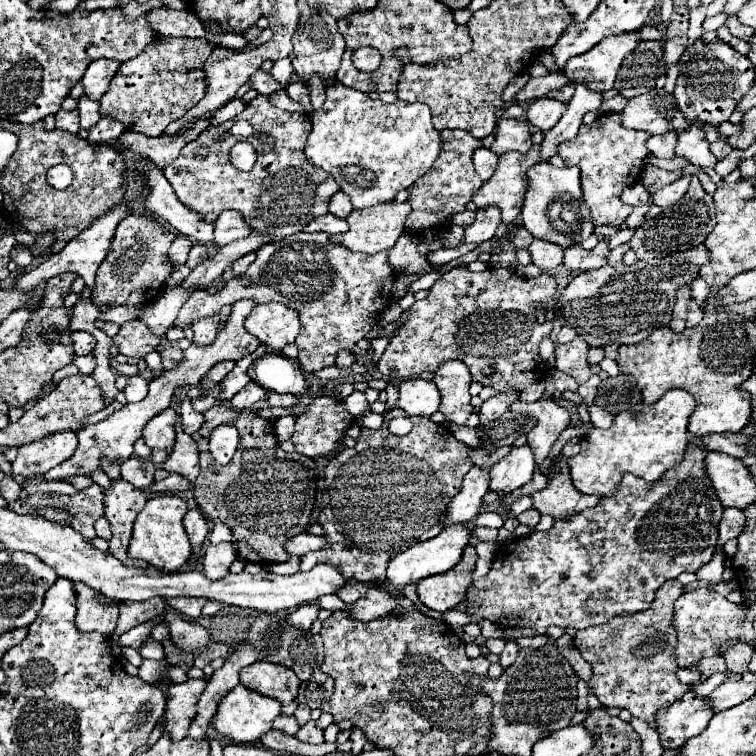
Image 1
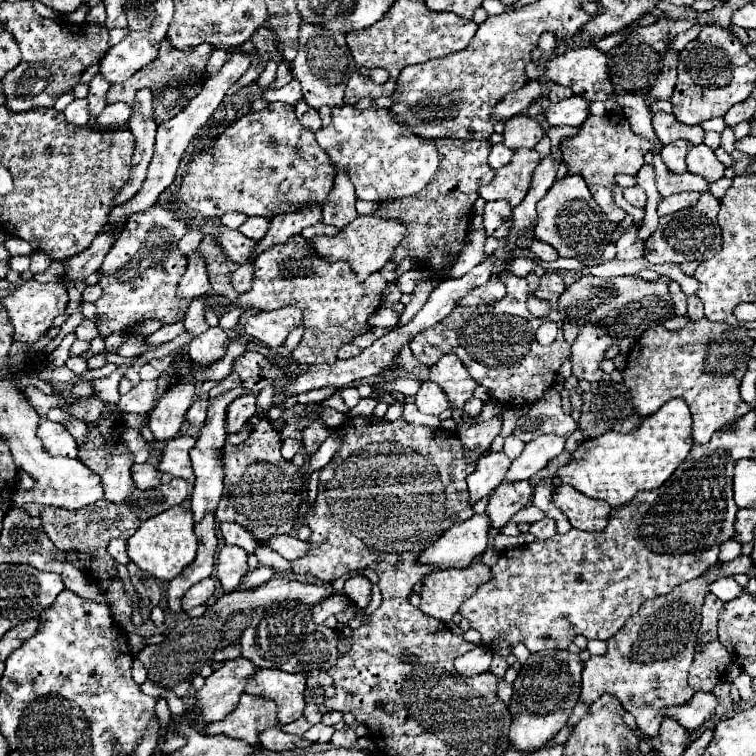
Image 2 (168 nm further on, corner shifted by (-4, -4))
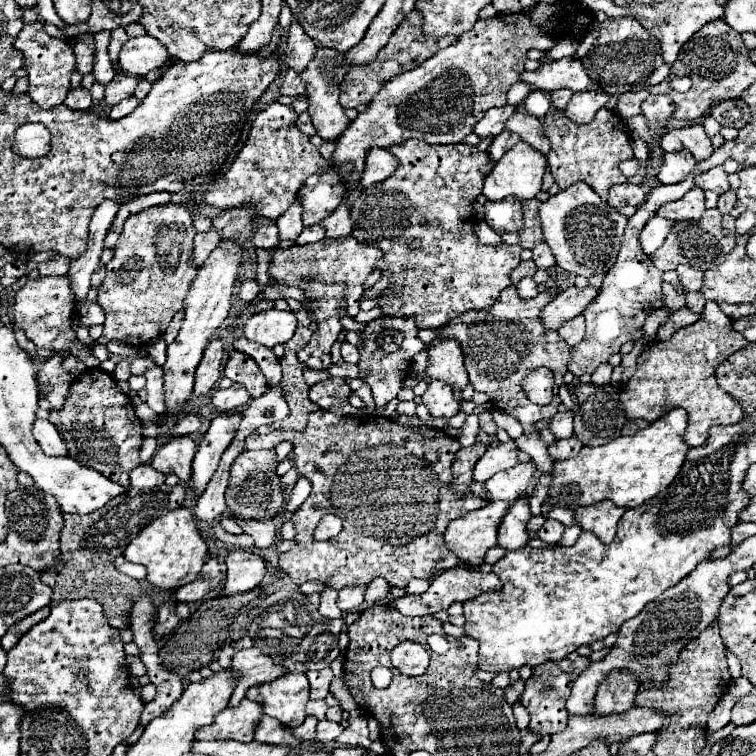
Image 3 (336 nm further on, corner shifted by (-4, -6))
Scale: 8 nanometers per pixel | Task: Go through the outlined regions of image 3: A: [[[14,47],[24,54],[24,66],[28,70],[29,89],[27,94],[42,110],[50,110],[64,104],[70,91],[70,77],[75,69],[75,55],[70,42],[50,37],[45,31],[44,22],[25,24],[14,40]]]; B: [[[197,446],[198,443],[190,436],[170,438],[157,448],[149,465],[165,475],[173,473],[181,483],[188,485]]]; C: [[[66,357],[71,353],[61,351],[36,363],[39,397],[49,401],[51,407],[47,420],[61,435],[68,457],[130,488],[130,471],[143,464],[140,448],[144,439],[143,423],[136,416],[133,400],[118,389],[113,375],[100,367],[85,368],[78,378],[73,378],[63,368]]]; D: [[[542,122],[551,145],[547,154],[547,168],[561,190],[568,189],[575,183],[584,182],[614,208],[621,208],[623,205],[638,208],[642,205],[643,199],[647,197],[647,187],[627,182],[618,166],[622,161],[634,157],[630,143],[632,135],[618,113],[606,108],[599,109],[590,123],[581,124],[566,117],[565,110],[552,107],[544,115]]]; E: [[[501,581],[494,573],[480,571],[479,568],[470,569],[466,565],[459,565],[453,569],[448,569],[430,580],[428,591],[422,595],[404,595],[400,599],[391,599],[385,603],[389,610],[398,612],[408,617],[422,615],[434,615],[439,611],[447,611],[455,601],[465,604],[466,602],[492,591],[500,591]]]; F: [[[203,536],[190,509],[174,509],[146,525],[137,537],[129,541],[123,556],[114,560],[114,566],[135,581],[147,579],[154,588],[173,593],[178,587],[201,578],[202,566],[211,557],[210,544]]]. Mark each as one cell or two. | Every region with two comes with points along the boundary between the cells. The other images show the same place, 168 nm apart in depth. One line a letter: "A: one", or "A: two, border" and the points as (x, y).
A: one
B: one
C: two, border (73, 378), (63, 403), (55, 410), (51, 409)
D: two, border (626, 182), (613, 184), (607, 190), (607, 199)
E: one
F: two, border (122, 556), (127, 560), (141, 564), (145, 569), (146, 578)

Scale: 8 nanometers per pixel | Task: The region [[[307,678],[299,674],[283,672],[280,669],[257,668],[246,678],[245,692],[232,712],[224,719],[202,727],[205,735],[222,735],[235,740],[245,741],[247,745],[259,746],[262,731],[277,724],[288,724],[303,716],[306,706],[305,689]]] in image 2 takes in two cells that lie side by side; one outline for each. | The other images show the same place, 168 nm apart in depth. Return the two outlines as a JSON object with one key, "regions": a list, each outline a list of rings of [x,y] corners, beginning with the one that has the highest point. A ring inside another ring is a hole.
{"regions":[[[[257,668],[246,678],[245,692],[275,702],[279,724],[293,723],[303,716],[307,678],[280,669]]],[[[244,692],[232,712],[201,730],[205,735],[222,735],[245,741],[250,746],[259,746],[260,733],[277,724],[279,721],[274,701]]]]}

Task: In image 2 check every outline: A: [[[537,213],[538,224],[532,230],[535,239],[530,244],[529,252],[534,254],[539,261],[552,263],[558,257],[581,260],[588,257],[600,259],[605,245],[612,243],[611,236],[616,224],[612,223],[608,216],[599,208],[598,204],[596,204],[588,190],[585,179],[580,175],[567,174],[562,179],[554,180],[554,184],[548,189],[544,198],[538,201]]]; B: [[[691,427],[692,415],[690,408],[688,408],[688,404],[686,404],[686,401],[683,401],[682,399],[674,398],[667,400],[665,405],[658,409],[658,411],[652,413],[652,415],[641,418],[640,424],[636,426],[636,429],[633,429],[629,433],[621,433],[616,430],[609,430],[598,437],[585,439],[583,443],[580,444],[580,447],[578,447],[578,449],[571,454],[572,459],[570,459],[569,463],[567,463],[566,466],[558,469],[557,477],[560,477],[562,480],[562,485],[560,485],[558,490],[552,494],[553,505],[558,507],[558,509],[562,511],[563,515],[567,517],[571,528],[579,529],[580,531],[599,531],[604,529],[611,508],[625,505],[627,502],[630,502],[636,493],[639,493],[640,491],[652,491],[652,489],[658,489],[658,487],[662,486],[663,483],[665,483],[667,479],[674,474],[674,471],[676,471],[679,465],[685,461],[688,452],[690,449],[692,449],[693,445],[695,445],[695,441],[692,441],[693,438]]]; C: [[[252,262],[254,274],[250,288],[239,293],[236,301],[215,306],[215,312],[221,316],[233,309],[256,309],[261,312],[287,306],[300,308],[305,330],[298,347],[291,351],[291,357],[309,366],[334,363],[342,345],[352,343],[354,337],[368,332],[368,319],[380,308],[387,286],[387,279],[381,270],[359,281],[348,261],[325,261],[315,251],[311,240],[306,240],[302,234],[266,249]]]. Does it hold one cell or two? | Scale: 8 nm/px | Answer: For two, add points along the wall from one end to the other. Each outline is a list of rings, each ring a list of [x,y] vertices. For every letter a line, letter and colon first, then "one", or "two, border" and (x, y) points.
A: two, border (535, 239), (549, 244), (559, 256)
B: two, border (562, 484), (568, 484), (593, 498), (603, 499), (611, 507)
C: one

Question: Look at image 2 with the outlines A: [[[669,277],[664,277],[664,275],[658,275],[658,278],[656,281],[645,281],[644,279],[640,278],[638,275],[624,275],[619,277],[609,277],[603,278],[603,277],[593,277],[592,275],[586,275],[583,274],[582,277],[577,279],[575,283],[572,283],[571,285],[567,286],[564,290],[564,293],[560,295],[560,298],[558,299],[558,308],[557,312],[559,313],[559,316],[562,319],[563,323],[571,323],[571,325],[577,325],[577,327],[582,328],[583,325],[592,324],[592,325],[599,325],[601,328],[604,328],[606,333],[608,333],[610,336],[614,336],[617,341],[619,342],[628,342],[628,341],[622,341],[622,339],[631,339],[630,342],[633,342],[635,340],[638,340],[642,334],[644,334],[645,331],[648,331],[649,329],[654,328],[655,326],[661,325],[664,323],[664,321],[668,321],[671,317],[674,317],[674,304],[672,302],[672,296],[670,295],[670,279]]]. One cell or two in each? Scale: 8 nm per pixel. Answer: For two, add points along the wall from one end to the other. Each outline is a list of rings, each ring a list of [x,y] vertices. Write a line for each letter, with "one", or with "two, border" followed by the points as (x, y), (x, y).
A: one

